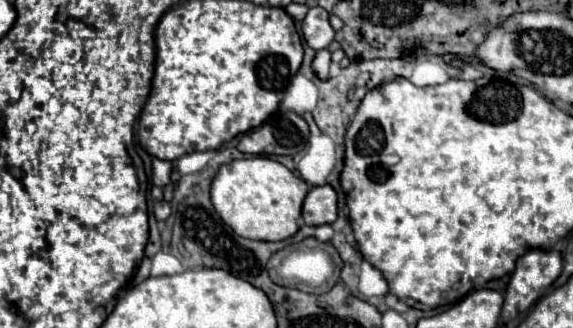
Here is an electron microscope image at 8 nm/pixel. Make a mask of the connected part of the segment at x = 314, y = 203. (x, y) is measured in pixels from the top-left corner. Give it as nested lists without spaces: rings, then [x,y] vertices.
[[[331,185],[313,187],[305,201],[301,217],[305,225],[325,225],[337,219],[337,195]]]

